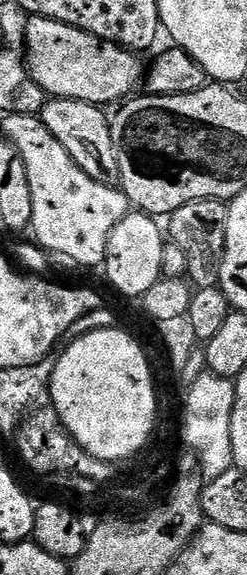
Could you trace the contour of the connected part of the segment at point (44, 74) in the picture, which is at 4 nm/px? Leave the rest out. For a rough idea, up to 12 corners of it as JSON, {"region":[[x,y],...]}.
{"region":[[32,18],[25,66],[48,96],[118,104],[140,56]]}

